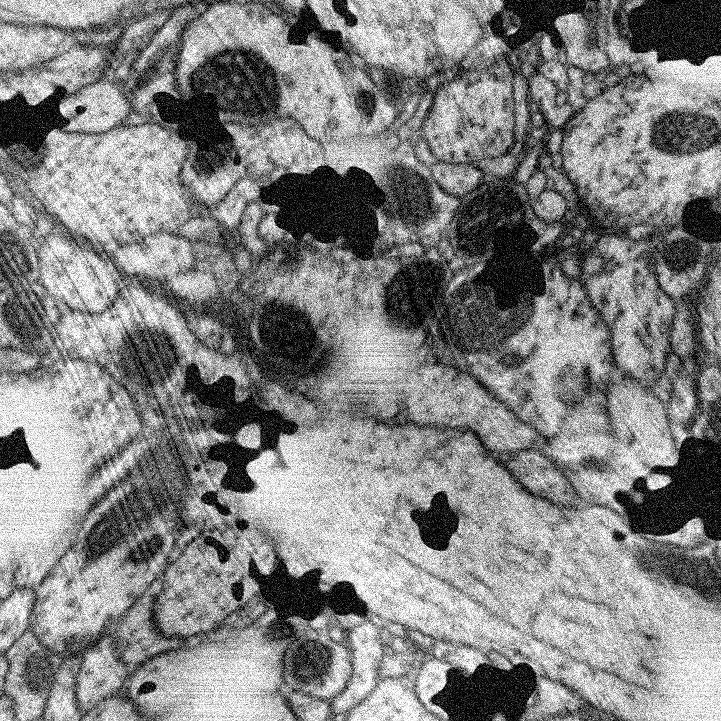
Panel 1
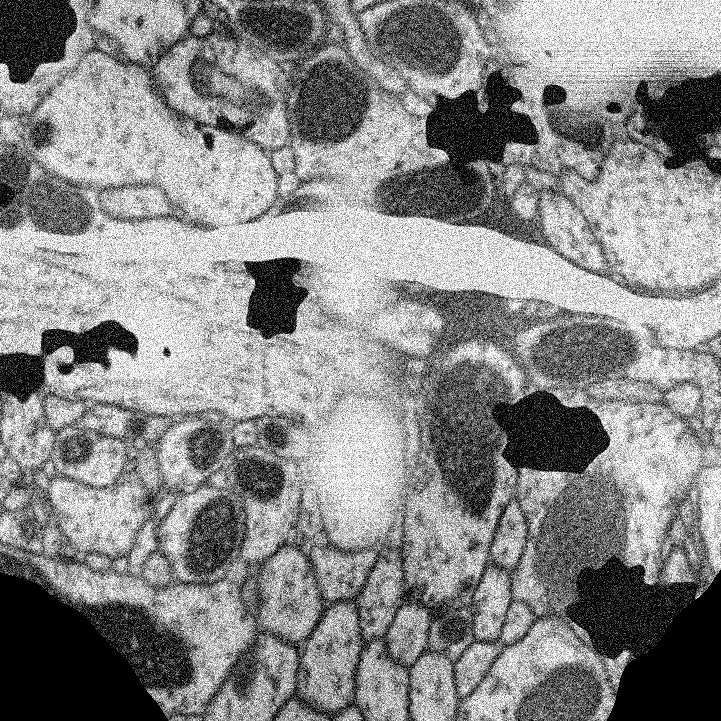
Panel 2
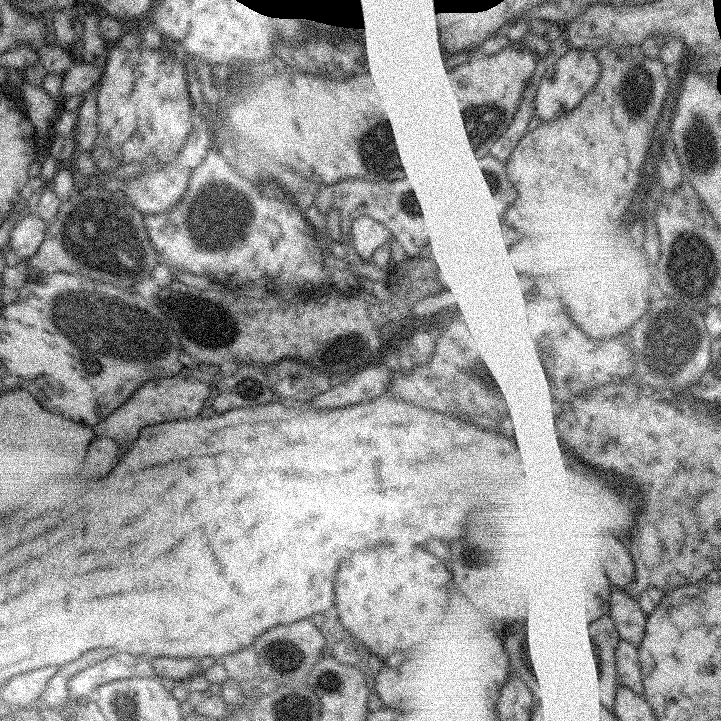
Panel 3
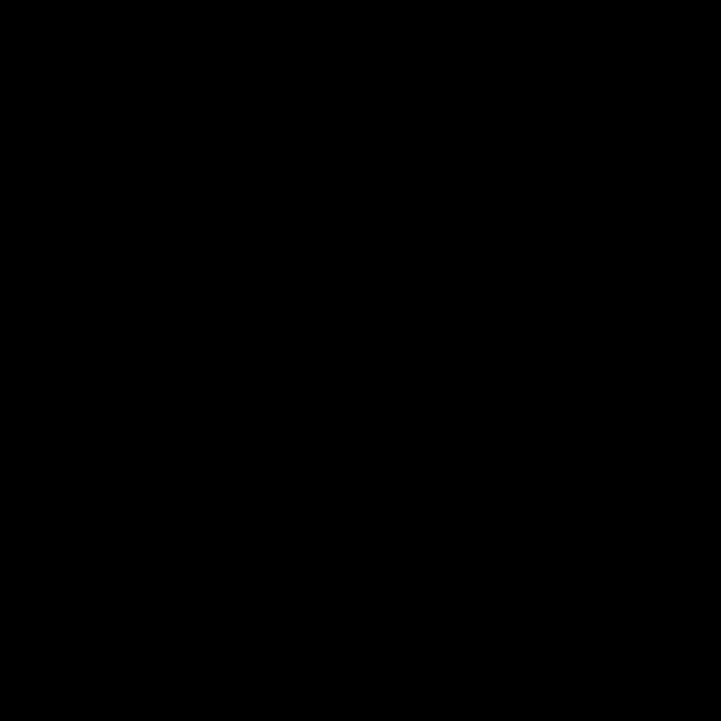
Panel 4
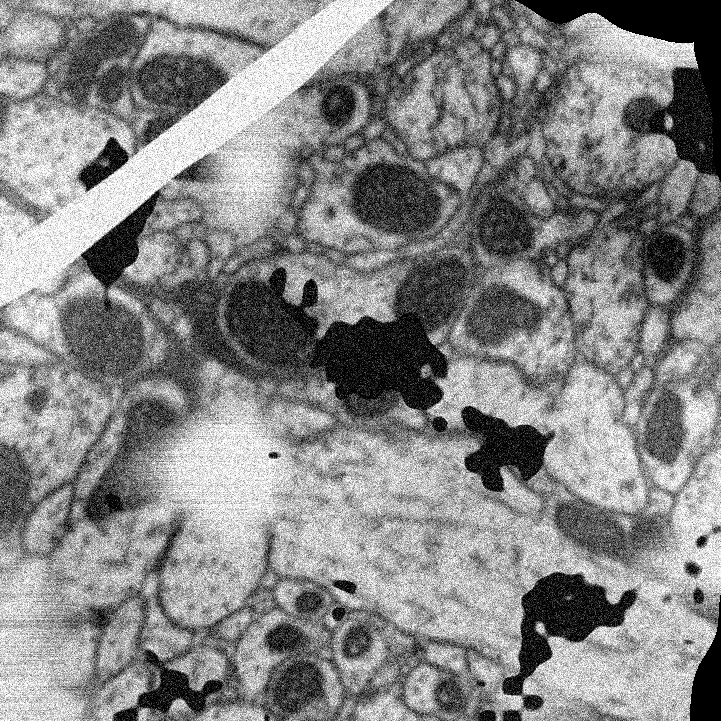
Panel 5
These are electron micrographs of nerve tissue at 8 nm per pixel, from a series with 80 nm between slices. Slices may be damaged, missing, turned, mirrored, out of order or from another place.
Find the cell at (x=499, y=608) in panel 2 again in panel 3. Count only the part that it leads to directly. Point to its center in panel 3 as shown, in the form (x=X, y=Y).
(x=624, y=613)

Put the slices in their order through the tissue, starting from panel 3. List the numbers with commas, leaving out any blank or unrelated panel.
3, 1, 5, 2

